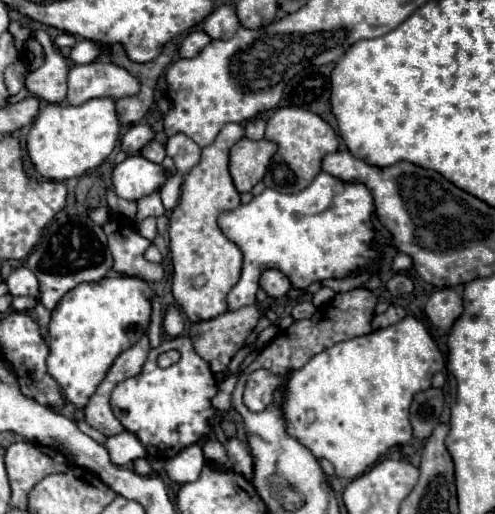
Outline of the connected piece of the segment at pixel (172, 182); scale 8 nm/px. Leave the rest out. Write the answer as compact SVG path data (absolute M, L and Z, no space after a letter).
M174 175L174 177L170 177L170 179L166 181L164 189L160 189L162 205L164 205L164 209L166 209L168 213L170 213L170 211L176 207L176 203L178 203L178 197L180 197L180 183L182 183L182 177Z

